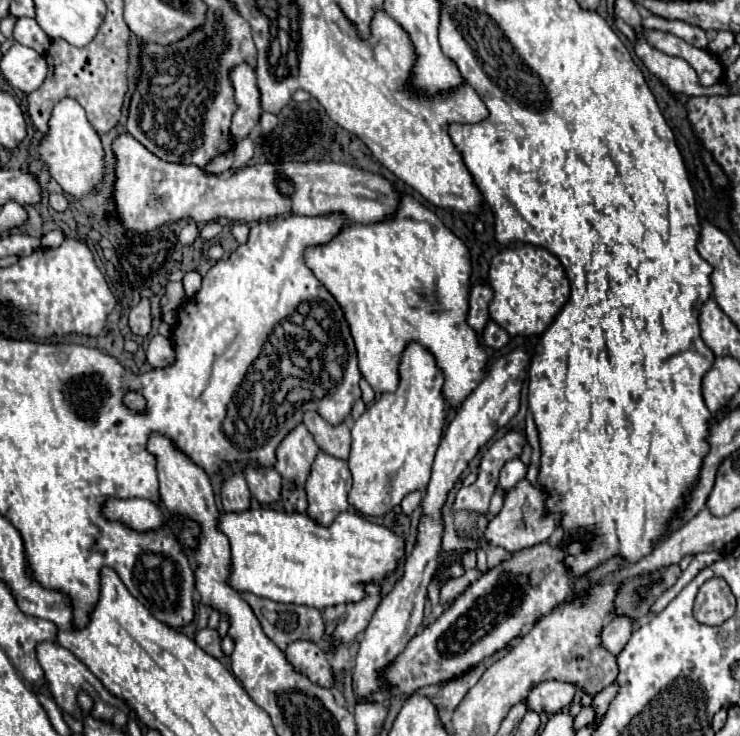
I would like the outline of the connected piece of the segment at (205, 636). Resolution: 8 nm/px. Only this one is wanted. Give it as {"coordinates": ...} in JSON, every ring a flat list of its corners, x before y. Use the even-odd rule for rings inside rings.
{"coordinates":[[202,628,196,632,196,644,206,650,210,656,214,658,222,658,222,638,218,636,218,630,216,628]]}

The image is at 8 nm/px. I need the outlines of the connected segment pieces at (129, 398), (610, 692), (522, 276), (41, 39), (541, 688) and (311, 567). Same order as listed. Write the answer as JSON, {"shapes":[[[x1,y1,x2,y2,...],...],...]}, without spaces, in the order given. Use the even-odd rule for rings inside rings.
{"shapes":[[[124,390,124,406,136,414,146,414,146,400,136,390]],[[614,682,614,684,610,684,608,688,604,688,600,694,596,694,596,698,594,698,594,708,596,708,596,716,600,716,600,714,604,714,606,710,608,710,608,706,610,706,610,702,618,696,618,692,620,692,620,684,618,682]],[[530,244,496,254,488,270,488,286,494,290,490,318,510,336,542,334,570,298,570,282,560,260,548,250]],[[16,18,16,24,14,24,14,42,22,44,22,46,28,46,40,54,44,54,50,46,50,38,48,34,36,24,34,18]],[[560,680,542,682,530,692,528,708,538,714,540,712,554,714,554,712,570,706,576,690,578,690,578,686,574,682,560,682]],[[260,506,244,512,222,512,218,516,218,530,228,536,232,550,228,584,238,592,252,592,282,604,326,608,358,602,364,598,364,582,380,582,386,574,394,572,398,560,404,556,402,538,398,538,388,528,358,516,356,512,342,512,330,526,322,526,308,514,288,514]]]}

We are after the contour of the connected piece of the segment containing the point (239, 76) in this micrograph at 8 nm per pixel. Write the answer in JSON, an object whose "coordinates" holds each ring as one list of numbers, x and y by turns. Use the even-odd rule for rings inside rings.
{"coordinates":[[240,64,240,68,232,70,232,86,236,104,240,110,236,110,232,118,232,136,236,136,236,142,242,140,252,132,252,128,260,120,260,92,256,86,256,74,248,64]]}

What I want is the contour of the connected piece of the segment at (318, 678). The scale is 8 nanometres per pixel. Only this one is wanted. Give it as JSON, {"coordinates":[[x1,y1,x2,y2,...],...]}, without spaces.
{"coordinates":[[298,640,298,642,292,642,284,654,288,662,298,672,308,676,314,684,322,688,332,688,332,670,328,666,328,656,318,644]]}

